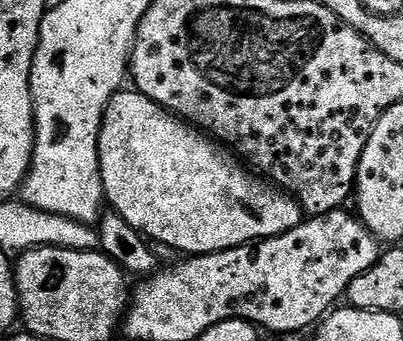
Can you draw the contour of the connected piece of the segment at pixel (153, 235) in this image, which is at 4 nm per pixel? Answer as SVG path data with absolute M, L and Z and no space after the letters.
M119 91L109 100L109 106L106 107L101 120L101 134L97 140L97 151L98 159L101 161L101 178L105 188L105 200L111 206L112 212L121 216L131 228L136 229L150 242L158 241L159 244L166 245L169 249L178 249L181 255L196 255L199 253L218 253L224 249L234 249L240 245L266 241L268 237L278 237L301 224L303 220L301 207L288 193L258 179L252 172L246 171L220 144L214 143L206 134L182 121L180 117L170 113L162 105L155 104L154 101L136 91L125 92Z

